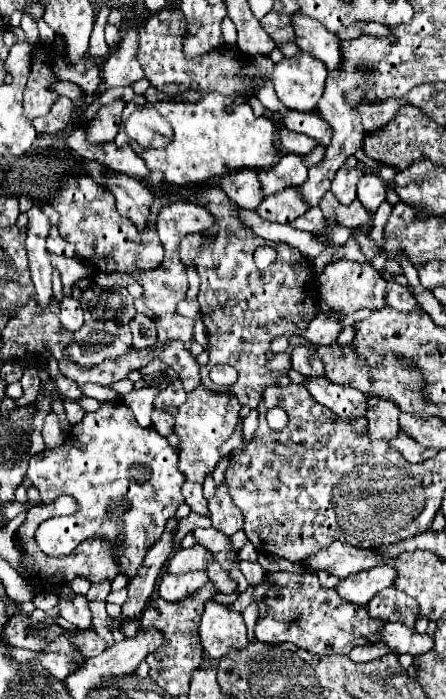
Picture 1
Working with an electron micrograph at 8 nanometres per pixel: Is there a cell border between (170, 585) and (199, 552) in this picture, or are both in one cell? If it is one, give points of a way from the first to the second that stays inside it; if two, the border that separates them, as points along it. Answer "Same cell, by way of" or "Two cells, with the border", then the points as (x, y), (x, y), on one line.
Two cells, with the border (165, 572), (167, 574), (179, 575), (186, 574), (189, 572), (205, 571)

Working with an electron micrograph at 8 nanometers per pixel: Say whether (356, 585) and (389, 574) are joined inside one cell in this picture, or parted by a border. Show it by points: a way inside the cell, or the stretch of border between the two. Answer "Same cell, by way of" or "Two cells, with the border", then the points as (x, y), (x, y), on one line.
Same cell, by way of (372, 578)

